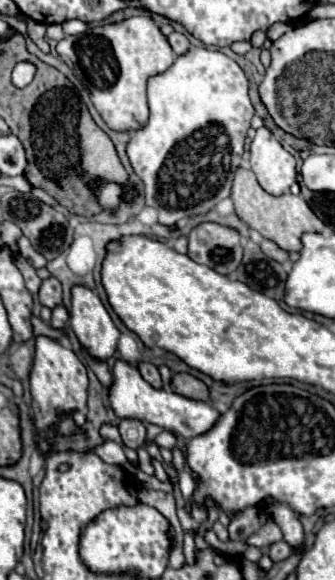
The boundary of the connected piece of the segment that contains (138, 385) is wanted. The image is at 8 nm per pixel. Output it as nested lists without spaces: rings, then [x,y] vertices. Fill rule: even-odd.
[[[116,361],[116,365],[112,367],[112,375],[114,375],[114,383],[110,387],[108,399],[110,399],[112,411],[118,417],[130,417],[130,419],[154,423],[154,425],[160,425],[164,429],[178,433],[184,439],[192,439],[192,437],[198,437],[198,435],[210,431],[220,417],[220,411],[206,401],[190,401],[188,397],[182,397],[174,391],[154,389],[152,385],[148,385],[142,379],[138,369],[128,365],[126,361]]]

